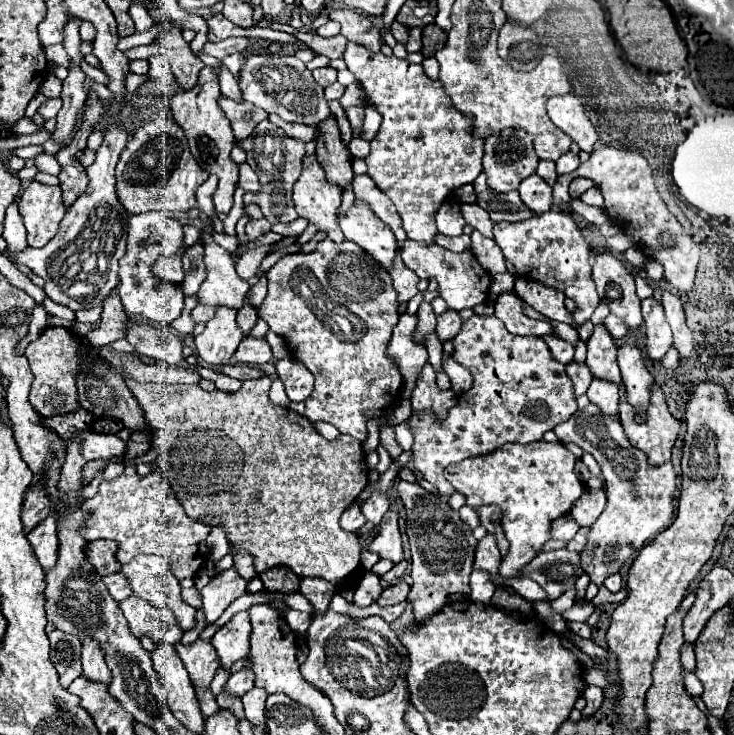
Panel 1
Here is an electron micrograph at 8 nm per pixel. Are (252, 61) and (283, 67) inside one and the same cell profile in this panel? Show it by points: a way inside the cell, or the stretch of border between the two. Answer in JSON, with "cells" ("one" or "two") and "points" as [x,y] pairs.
{"cells":"one","points":[[268,62]]}

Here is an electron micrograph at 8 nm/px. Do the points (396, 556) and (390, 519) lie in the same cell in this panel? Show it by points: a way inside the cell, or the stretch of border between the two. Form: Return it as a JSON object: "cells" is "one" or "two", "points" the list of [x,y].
{"cells":"one","points":[[387,538]]}

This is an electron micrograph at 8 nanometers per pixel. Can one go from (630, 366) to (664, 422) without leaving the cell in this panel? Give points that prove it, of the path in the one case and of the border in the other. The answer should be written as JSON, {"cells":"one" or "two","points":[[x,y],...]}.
{"cells":"two","points":[[641,419],[645,417],[646,409],[649,407],[650,387],[651,384],[654,383]]}

